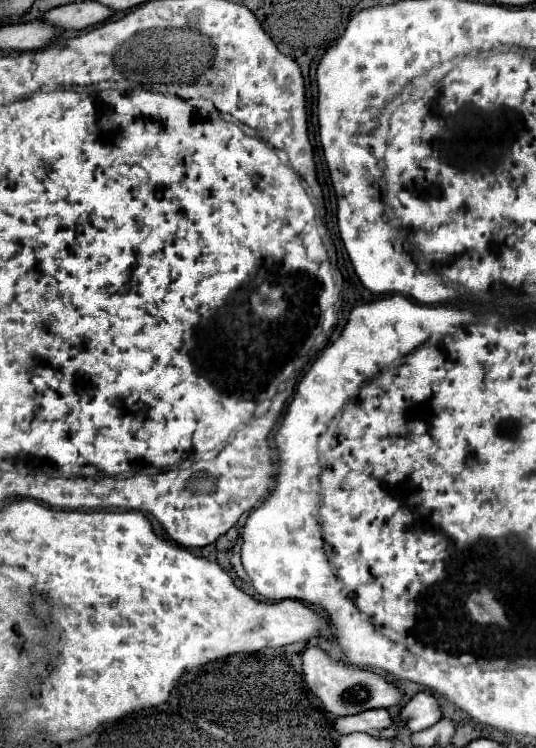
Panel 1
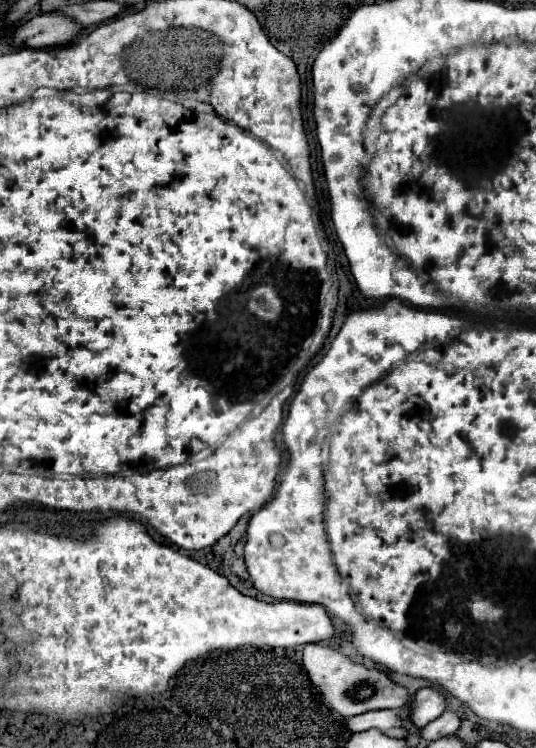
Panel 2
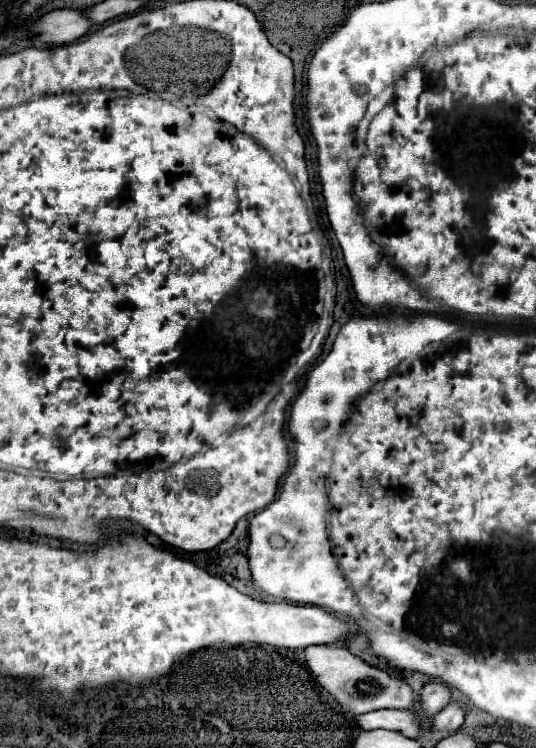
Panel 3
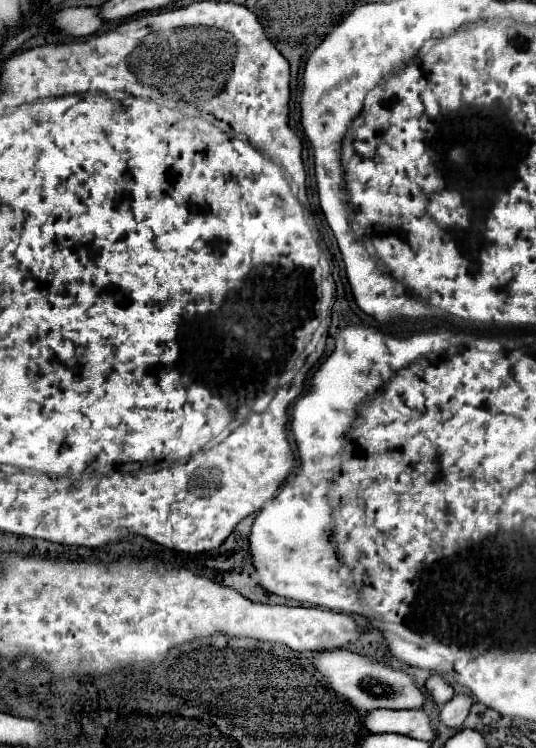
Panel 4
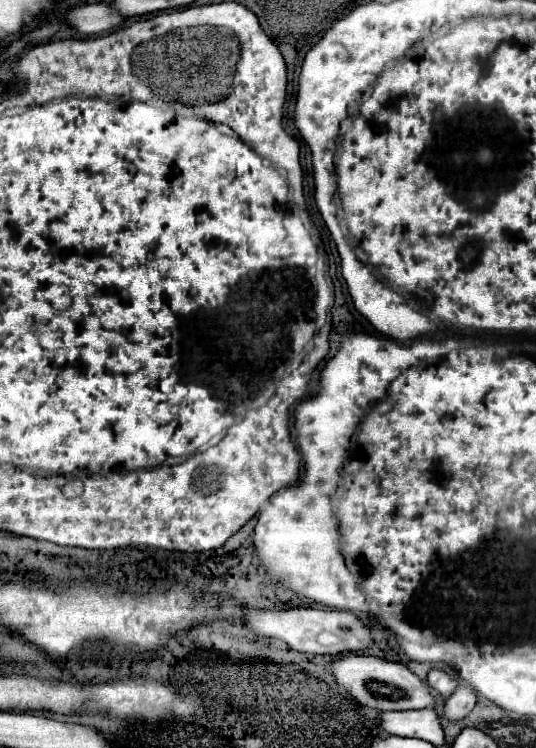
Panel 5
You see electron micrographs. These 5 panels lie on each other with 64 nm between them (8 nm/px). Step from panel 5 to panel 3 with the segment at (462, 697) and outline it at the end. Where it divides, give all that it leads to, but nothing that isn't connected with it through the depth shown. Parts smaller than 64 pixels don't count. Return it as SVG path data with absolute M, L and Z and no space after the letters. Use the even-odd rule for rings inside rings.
M450 702L440 714L434 716L432 720L432 730L434 732L456 732L464 724L464 710L460 704Z

